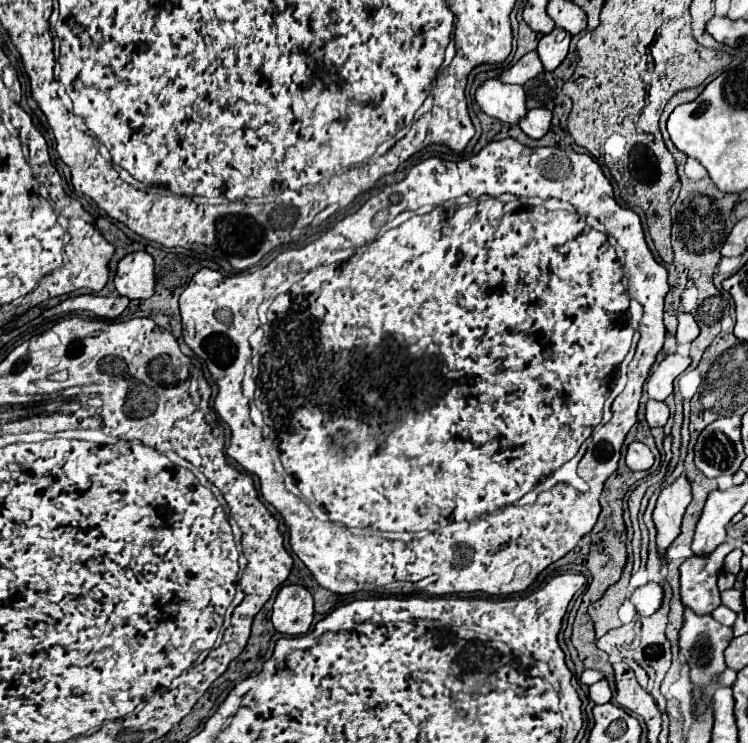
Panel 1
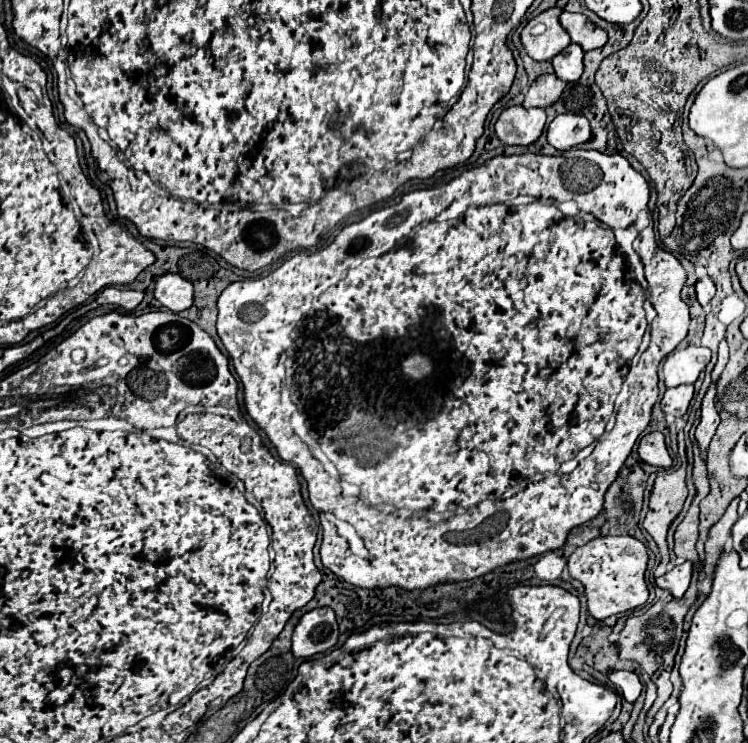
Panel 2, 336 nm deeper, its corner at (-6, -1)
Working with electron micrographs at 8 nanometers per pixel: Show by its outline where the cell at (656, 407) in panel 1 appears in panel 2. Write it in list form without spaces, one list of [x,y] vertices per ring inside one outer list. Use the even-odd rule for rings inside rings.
[[[693,384],[667,388],[667,392],[665,392],[663,400],[661,400],[661,408],[667,414],[667,418],[671,418],[671,420],[681,418],[687,412],[693,394],[695,394],[695,386]]]

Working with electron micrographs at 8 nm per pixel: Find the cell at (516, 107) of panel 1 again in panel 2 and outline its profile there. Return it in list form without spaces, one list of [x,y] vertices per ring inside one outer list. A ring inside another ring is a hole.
[[[511,106],[495,122],[495,136],[507,146],[529,146],[545,128],[545,110]]]

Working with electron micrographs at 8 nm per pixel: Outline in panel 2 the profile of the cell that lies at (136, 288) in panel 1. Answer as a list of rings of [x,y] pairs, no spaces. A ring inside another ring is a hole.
[[[165,274],[157,278],[155,298],[171,312],[181,312],[193,306],[193,284],[179,274]]]

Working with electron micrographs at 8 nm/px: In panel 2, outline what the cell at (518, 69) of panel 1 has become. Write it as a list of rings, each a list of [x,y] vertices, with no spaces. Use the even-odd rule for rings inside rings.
[[[543,74],[529,86],[525,100],[523,100],[523,106],[525,108],[553,106],[561,98],[565,86],[567,84],[563,80],[559,80],[555,74]]]

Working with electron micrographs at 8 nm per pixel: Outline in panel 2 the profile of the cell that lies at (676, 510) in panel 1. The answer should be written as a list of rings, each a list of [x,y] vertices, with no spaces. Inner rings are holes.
[[[711,384],[709,390],[705,392],[705,396],[703,396],[701,420],[699,420],[699,426],[697,426],[697,430],[695,430],[695,438],[697,438],[697,442],[699,442],[699,448],[701,448],[703,458],[705,458],[705,454],[707,454],[707,452],[705,452],[707,446],[709,446],[709,442],[711,442],[711,438],[713,438],[713,434],[715,434],[719,422],[721,422],[719,412],[717,412],[713,400],[715,400],[715,384]]]

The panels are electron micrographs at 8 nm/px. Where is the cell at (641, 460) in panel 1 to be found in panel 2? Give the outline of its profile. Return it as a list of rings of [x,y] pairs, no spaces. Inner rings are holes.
[[[649,432],[641,438],[639,442],[639,456],[643,462],[659,468],[669,468],[671,466],[671,456],[665,446],[665,436],[663,432]]]

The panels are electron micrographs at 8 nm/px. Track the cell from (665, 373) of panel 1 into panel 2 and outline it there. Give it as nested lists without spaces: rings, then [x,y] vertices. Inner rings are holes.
[[[687,346],[673,350],[665,364],[663,364],[663,376],[665,386],[681,386],[681,384],[695,384],[701,370],[709,364],[711,350],[703,346]]]

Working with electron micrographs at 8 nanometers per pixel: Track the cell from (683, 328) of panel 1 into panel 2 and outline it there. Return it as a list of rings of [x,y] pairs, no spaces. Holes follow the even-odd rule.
[[[703,276],[701,280],[697,280],[695,290],[697,290],[697,300],[701,306],[707,306],[711,302],[711,298],[715,296],[715,284],[709,276]]]

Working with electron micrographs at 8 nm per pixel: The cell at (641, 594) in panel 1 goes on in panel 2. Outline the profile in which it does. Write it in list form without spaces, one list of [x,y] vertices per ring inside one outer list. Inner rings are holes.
[[[683,562],[675,566],[671,572],[667,572],[665,576],[657,578],[657,586],[669,590],[675,598],[683,598],[691,582],[691,574],[693,574],[691,570],[693,570],[693,562]]]

